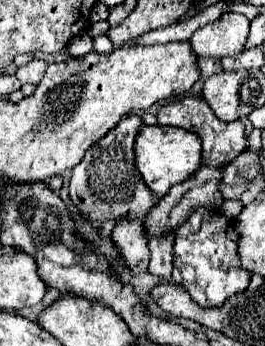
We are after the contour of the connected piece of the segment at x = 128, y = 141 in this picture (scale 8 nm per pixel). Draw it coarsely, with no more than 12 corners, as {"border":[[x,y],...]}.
{"border":[[127,115],[73,169],[69,197],[97,229],[161,197],[135,165]]}

